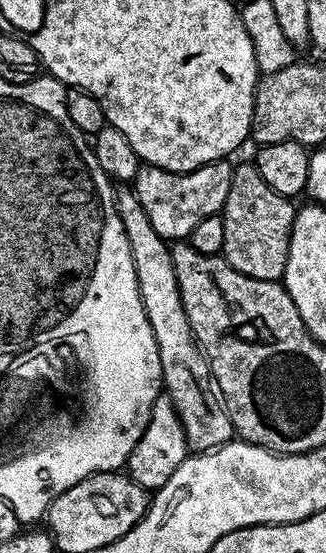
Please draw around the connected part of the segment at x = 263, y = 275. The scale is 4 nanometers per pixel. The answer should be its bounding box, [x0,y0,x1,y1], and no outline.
[219,162,295,283]

